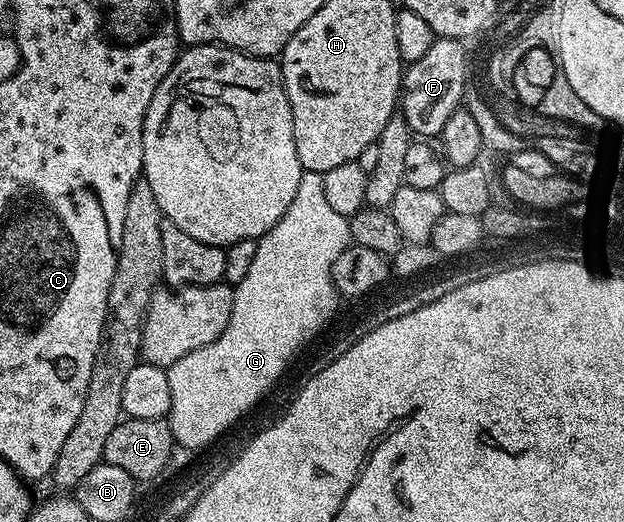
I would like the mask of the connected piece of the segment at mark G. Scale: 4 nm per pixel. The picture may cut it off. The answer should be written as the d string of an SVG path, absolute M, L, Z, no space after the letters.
M304 171L301 185L297 185L297 194L289 209L285 209L281 221L257 240L249 273L234 284L232 316L225 331L212 344L193 349L166 368L171 394L171 435L180 448L202 452L220 436L226 436L232 430L230 427L250 407L257 406L259 398L282 377L291 358L334 317L341 296L331 277L333 265L353 242L349 219L325 201L323 174L321 171Z

